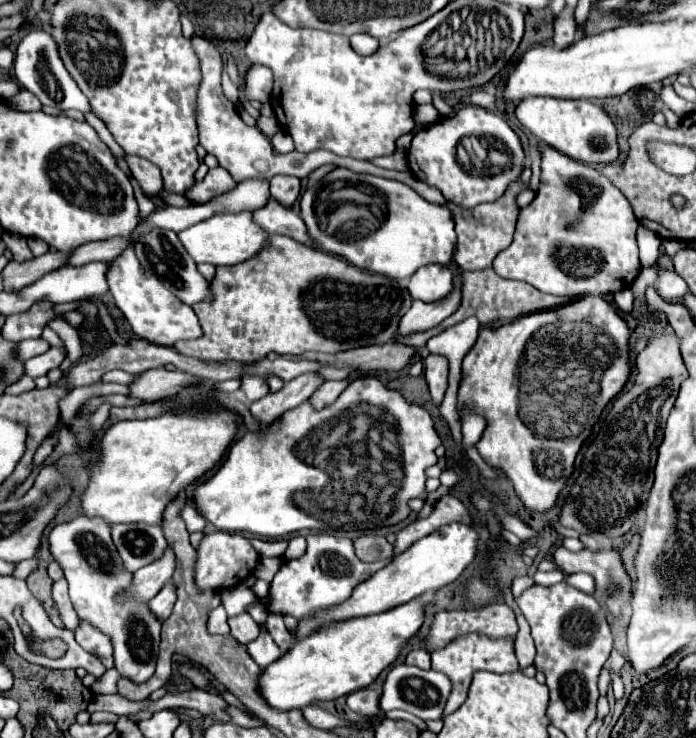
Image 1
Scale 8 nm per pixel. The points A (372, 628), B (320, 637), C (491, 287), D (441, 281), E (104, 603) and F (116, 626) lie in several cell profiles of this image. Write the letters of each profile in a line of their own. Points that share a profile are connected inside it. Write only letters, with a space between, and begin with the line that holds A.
A B
C
D
E F

